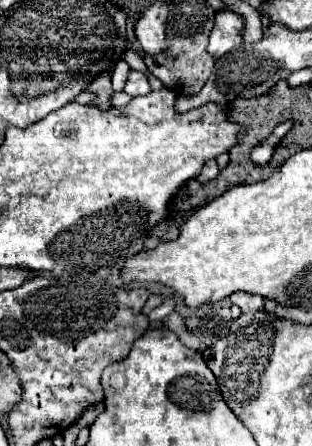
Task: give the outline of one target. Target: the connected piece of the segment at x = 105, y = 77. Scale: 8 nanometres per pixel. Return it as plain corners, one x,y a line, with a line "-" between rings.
100,74
92,84
90,84
90,88
88,88
90,92
94,92
96,96
98,96
98,100
94,102
96,106
100,106
100,108
110,108
110,96
114,94
112,92
112,84
110,84
110,74

